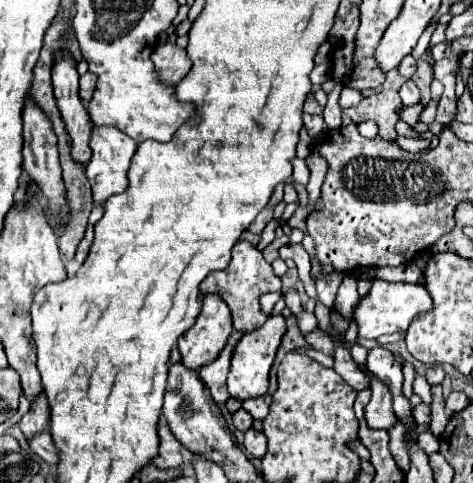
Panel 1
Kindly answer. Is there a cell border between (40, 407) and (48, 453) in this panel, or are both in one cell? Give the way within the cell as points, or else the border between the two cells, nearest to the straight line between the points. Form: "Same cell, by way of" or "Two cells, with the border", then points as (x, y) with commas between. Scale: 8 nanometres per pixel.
Two cells, with the border (29, 442), (31, 442), (31, 439), (33, 439), (33, 437), (37, 433), (48, 430)

